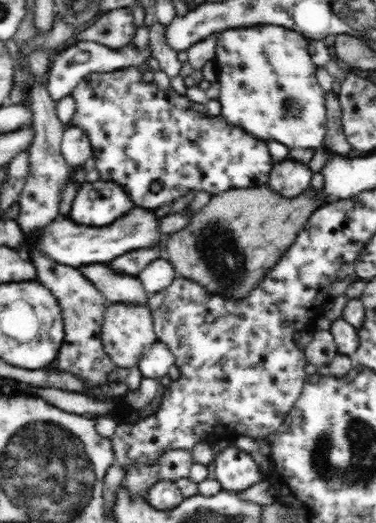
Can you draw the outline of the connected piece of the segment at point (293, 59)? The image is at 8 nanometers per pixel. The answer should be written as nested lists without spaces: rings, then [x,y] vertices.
[[[252,24],[232,27],[217,33],[217,82],[220,84],[221,116],[226,123],[266,142],[274,140],[291,148],[311,149],[321,146],[327,132],[326,92],[316,81],[316,68],[308,50],[308,38],[276,24]]]

